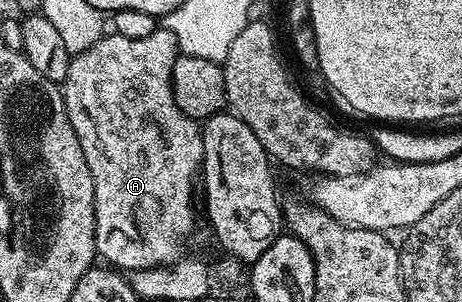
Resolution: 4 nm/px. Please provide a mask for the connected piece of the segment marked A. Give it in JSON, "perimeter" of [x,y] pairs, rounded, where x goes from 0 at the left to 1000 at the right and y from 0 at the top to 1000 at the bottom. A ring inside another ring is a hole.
{"perimeter":[[[338,93],[329,106],[329,119],[310,119],[305,132],[277,132],[268,119],[249,113],[245,106],[232,109],[212,139],[199,146],[186,169],[158,182],[152,195],[152,222],[143,262],[130,275],[134,305],[134,328],[139,331],[139,358],[147,371],[147,397],[156,411],[156,424],[165,437],[165,450],[173,464],[173,490],[182,503],[182,530],[190,530],[190,570],[199,570],[199,609],[203,613],[203,821],[214,858],[221,854],[223,871],[236,874],[240,884],[258,887],[268,901],[284,901],[288,894],[316,894],[333,884],[366,884],[370,874],[387,864],[390,844],[385,838],[394,828],[394,798],[409,781],[420,762],[420,603],[424,616],[424,593],[431,586],[437,560],[437,437],[431,407],[422,394],[398,384],[398,371],[390,371],[390,358],[381,358],[381,331],[372,318],[372,212],[387,185],[387,152],[383,146],[381,119],[357,93]]]}

